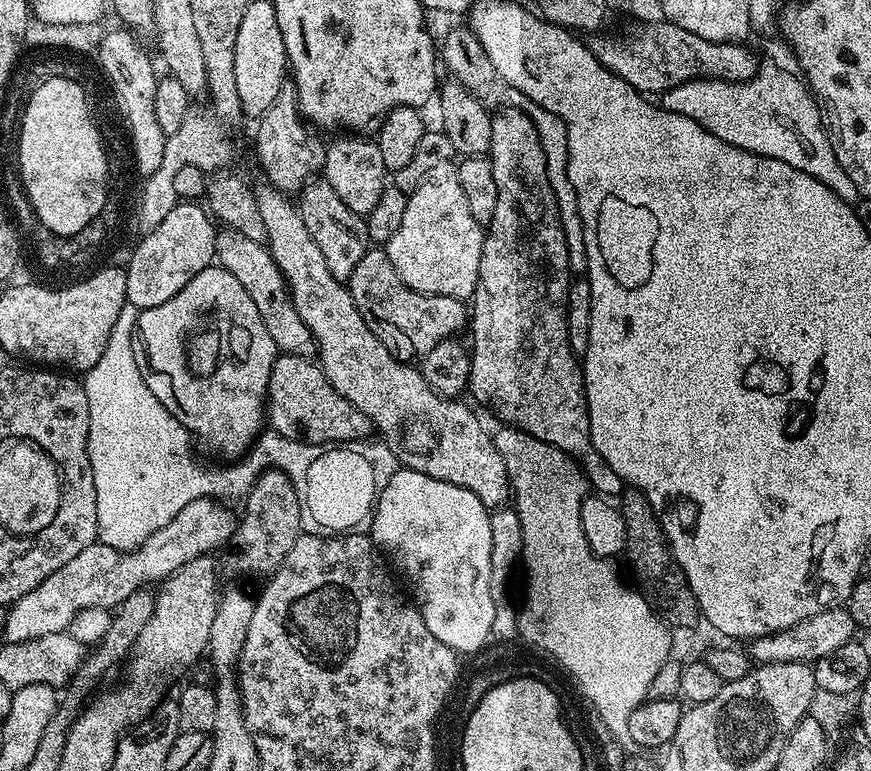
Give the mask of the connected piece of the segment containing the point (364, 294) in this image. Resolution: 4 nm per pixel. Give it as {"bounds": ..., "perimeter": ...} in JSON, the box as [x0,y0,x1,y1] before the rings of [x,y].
{"bounds":[346,246,470,362],"perimeter":[[[380,246],[369,247],[366,254],[354,266],[354,274],[346,282],[348,292],[358,306],[358,314],[370,326],[370,330],[391,350],[397,360],[405,362],[423,358],[438,342],[451,340],[456,332],[465,331],[470,312],[465,301],[445,296],[431,296],[414,290],[402,282],[394,262],[390,262],[387,251]]]}

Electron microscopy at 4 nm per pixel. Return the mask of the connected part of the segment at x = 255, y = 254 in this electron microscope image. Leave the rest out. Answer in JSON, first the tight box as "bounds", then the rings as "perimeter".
{"bounds":[215,228,317,358],"perimeter":[[[224,228],[216,233],[215,259],[219,267],[234,274],[234,278],[242,282],[246,294],[254,298],[254,306],[258,306],[258,314],[262,314],[262,322],[266,330],[270,330],[270,338],[274,338],[277,349],[283,355],[309,358],[317,355],[316,341],[313,340],[306,322],[302,322],[298,310],[292,305],[284,275],[278,270],[278,266],[264,244],[250,242],[246,234],[238,234],[233,228]]]}

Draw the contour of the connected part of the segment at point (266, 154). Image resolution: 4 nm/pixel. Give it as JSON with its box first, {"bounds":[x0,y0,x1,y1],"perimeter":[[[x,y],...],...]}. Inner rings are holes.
{"bounds":[256,82,325,194],"perimeter":[[[286,82],[274,98],[274,106],[258,117],[256,128],[256,160],[264,171],[263,179],[285,194],[299,193],[324,167],[325,141],[315,136],[300,114],[296,103],[296,86]],[[312,131],[312,132],[308,132]],[[316,172],[316,173],[315,173]]]}

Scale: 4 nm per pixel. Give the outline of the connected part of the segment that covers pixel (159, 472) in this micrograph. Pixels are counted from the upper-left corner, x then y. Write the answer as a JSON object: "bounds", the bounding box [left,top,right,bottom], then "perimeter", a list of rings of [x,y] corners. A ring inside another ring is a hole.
{"bounds":[82,302,398,552],"perimeter":[[[125,302],[122,310],[118,314],[118,322],[114,322],[114,330],[110,330],[110,338],[106,342],[106,350],[102,350],[102,358],[98,358],[98,362],[83,377],[82,383],[86,390],[86,398],[90,406],[90,434],[88,435],[88,457],[90,458],[90,466],[94,474],[94,490],[96,491],[96,501],[98,502],[98,540],[99,543],[106,546],[114,546],[114,550],[119,552],[133,552],[138,545],[146,542],[146,538],[150,538],[150,534],[154,534],[158,530],[162,530],[162,526],[166,526],[166,522],[170,522],[170,518],[174,518],[174,514],[178,514],[178,510],[183,510],[185,506],[190,506],[190,502],[198,502],[199,500],[219,500],[221,502],[243,501],[244,497],[254,486],[254,482],[258,477],[266,471],[267,468],[281,468],[290,478],[290,482],[294,482],[294,490],[300,499],[300,526],[301,529],[307,530],[312,534],[344,534],[349,530],[359,529],[360,523],[367,521],[372,515],[373,507],[376,503],[376,497],[379,496],[381,487],[390,477],[396,473],[398,461],[396,455],[389,450],[388,445],[383,439],[376,440],[361,438],[358,440],[337,440],[326,444],[307,444],[301,440],[291,440],[282,434],[271,430],[261,431],[256,438],[256,443],[244,453],[243,457],[235,462],[228,462],[225,468],[207,468],[206,465],[200,464],[200,460],[196,457],[196,452],[192,449],[194,437],[188,433],[186,426],[182,426],[182,422],[178,422],[178,418],[174,418],[174,414],[170,414],[170,410],[166,410],[166,406],[162,406],[162,402],[158,402],[158,398],[154,398],[154,394],[150,394],[150,386],[146,386],[146,382],[142,378],[142,374],[138,370],[138,362],[134,358],[134,346],[132,341],[136,332],[136,317],[138,309],[132,304]]]}

